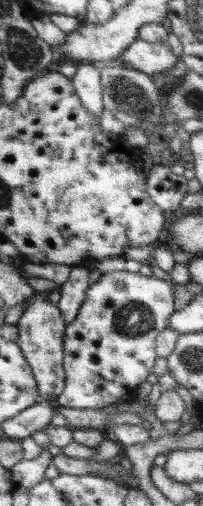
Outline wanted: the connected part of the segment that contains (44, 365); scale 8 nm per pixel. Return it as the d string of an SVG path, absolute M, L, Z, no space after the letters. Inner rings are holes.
M37 292L26 299L28 306L23 310L16 327L17 344L32 367L33 375L39 385L41 400L55 401L64 390L65 372L63 366L63 339L65 321L58 306L50 303L48 293Z

